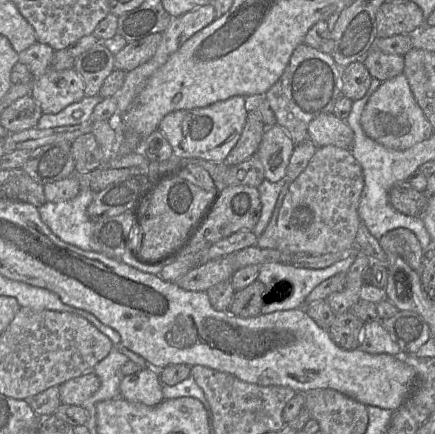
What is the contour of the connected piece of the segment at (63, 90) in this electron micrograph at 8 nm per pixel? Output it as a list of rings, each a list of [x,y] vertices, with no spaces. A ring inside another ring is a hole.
[[[36,42],[19,53],[19,61],[26,64],[31,73],[32,91],[30,95],[38,102],[43,114],[56,114],[85,97],[85,84],[76,70],[57,71],[52,68],[54,52],[55,50],[51,46]]]

